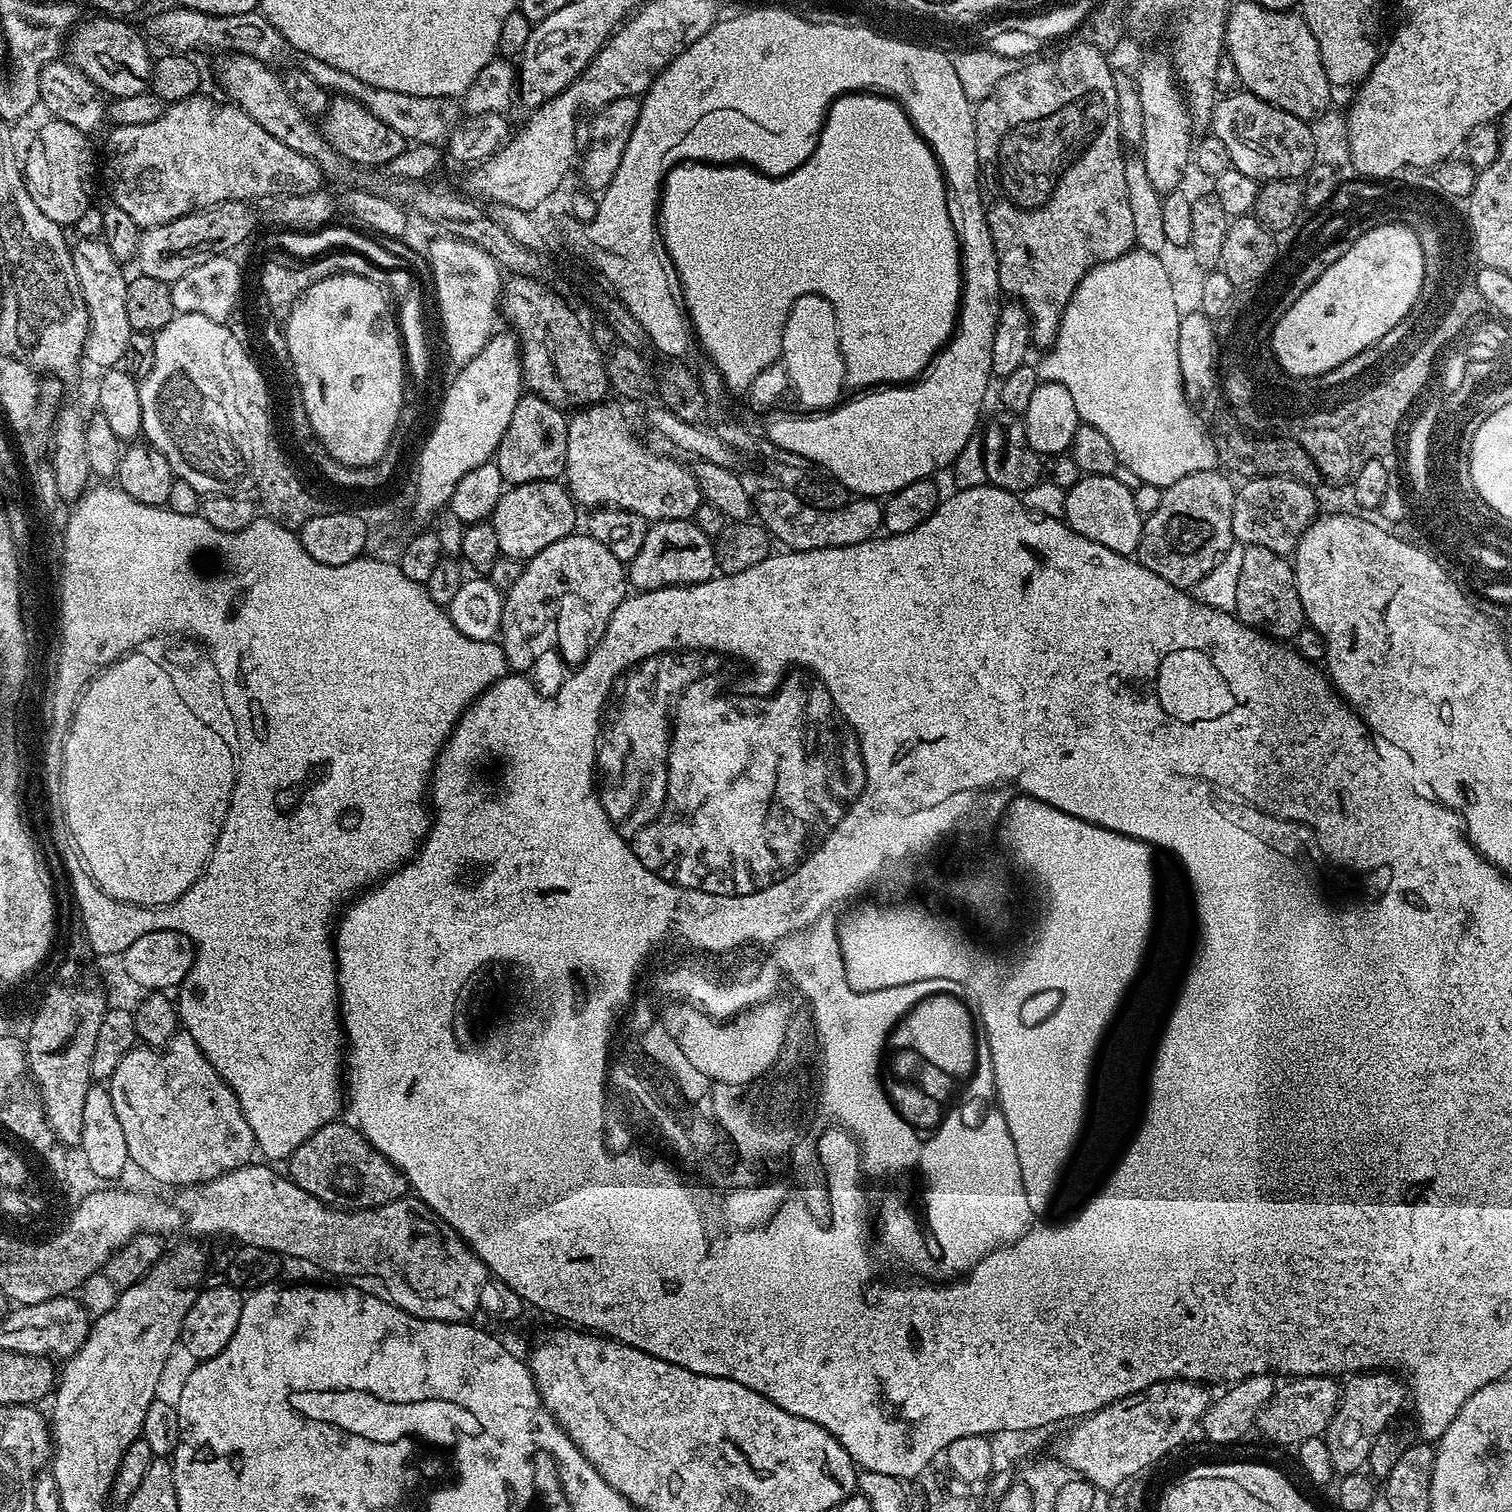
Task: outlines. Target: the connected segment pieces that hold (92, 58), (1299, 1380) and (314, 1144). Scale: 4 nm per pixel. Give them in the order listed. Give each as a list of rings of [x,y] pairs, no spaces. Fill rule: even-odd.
[[[105,14],[93,16],[93,20],[81,19],[67,37],[67,59],[79,72],[86,74],[90,82],[98,85],[101,93],[109,97],[133,96],[149,91],[150,73],[154,63],[153,57],[148,57],[149,41],[137,29],[136,33],[128,25],[127,19]]]
[[[1298,1376],[1286,1381],[1284,1386],[1275,1389],[1273,1397],[1268,1401],[1266,1407],[1260,1411],[1257,1417],[1257,1431],[1272,1442],[1278,1444],[1292,1444],[1298,1446],[1306,1438],[1324,1436],[1328,1431],[1330,1422],[1336,1413],[1336,1407],[1340,1405],[1341,1385],[1330,1376]]]
[[[344,1120],[320,1127],[302,1146],[298,1146],[288,1159],[288,1166],[289,1177],[307,1193],[314,1194],[329,1207],[347,1211],[388,1205],[409,1191],[405,1176],[364,1138],[355,1125]]]

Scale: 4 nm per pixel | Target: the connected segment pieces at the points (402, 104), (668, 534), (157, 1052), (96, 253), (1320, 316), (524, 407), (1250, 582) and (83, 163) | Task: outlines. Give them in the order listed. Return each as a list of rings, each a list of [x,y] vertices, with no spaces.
[[[304,56],[302,67],[318,86],[322,86],[330,94],[345,96],[368,110],[376,118],[382,118],[390,130],[398,130],[406,142],[417,144],[439,145],[448,136],[448,104],[449,97],[426,98],[425,96],[411,96],[410,94],[398,94],[398,90],[378,90],[378,86],[370,86],[370,82],[362,82],[354,78],[354,74],[346,74],[346,70],[338,70],[338,66],[326,66],[326,62],[318,62],[318,58]]]
[[[691,519],[657,520],[649,527],[642,550],[627,565],[628,583],[636,592],[701,584],[717,575],[716,545]]]
[[[177,1031],[172,1041],[165,1048],[135,1046],[129,1049],[122,1060],[118,1062],[117,1069],[114,1070],[111,1079],[107,1081],[106,1087],[110,1098],[113,1099],[114,1111],[118,1116],[118,1120],[122,1122],[123,1133],[126,1136],[128,1158],[133,1159],[134,1162],[138,1162],[139,1166],[142,1166],[145,1177],[149,1181],[157,1180],[160,1184],[180,1184],[176,1186],[205,1184],[222,1174],[233,1172],[236,1168],[243,1168],[245,1164],[253,1159],[254,1153],[257,1151],[256,1139],[250,1130],[250,1122],[246,1122],[246,1114],[242,1114],[242,1106],[238,1102],[234,1090],[230,1090],[230,1086],[218,1074],[218,1070],[214,1070],[214,1066],[210,1066],[206,1054],[202,1054],[202,1050],[198,1050],[198,1042],[194,1042],[194,1038],[190,1038],[190,1034],[186,1031]]]
[[[85,237],[78,242],[72,248],[72,261],[87,306],[88,332],[85,354],[91,367],[107,370],[123,361],[127,339],[133,331],[125,306],[128,278],[121,270],[123,268],[121,261],[114,258],[104,241]]]
[[[1403,222],[1378,225],[1354,240],[1352,246],[1344,248],[1334,264],[1282,314],[1271,329],[1270,343],[1276,363],[1282,371],[1294,377],[1317,376],[1319,372],[1324,372],[1324,368],[1340,364],[1340,360],[1344,360],[1344,356],[1352,356],[1356,348],[1368,346],[1368,340],[1376,340],[1384,328],[1392,328],[1392,325],[1402,322],[1414,302],[1421,299],[1425,281],[1426,267],[1417,229],[1409,228]]]
[[[521,395],[518,406],[514,406],[514,415],[510,417],[510,426],[506,426],[506,434],[502,434],[502,442],[494,457],[498,470],[502,470],[505,485],[563,477],[566,466],[568,422],[569,417],[561,409],[546,402],[541,396]]]
[[[1247,545],[1239,571],[1234,615],[1246,627],[1256,628],[1269,638],[1288,642],[1297,636],[1306,621],[1293,565],[1274,550],[1266,550],[1266,546]]]
[[[55,118],[49,121],[33,134],[24,153],[24,179],[31,198],[46,218],[57,226],[72,226],[93,205],[96,180],[98,184],[98,162],[94,160],[87,133]]]

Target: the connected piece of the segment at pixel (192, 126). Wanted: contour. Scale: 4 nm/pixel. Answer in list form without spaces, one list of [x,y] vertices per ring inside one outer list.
[[[204,94],[169,103],[164,113],[152,122],[138,126],[117,124],[111,130],[113,132],[104,144],[102,180],[108,183],[111,203],[126,210],[142,230],[227,200],[267,201],[281,196],[310,194],[322,186],[320,167],[306,158],[306,154],[298,154],[298,150],[290,150],[286,142],[278,142],[274,134],[266,134],[266,130],[262,130],[262,126],[258,126],[258,122],[241,108],[228,102],[215,104]]]

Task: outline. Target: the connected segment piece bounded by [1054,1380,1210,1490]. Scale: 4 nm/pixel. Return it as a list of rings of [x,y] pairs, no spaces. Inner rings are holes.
[[[1171,1380],[1168,1386],[1156,1387],[1147,1396],[1123,1396],[1113,1404],[1077,1419],[1069,1432],[1056,1440],[1055,1459],[1073,1469],[1077,1477],[1088,1480],[1098,1490],[1110,1490],[1121,1477],[1143,1468],[1148,1461],[1171,1448],[1191,1426],[1197,1426],[1208,1409],[1210,1395],[1203,1383],[1194,1380]]]

